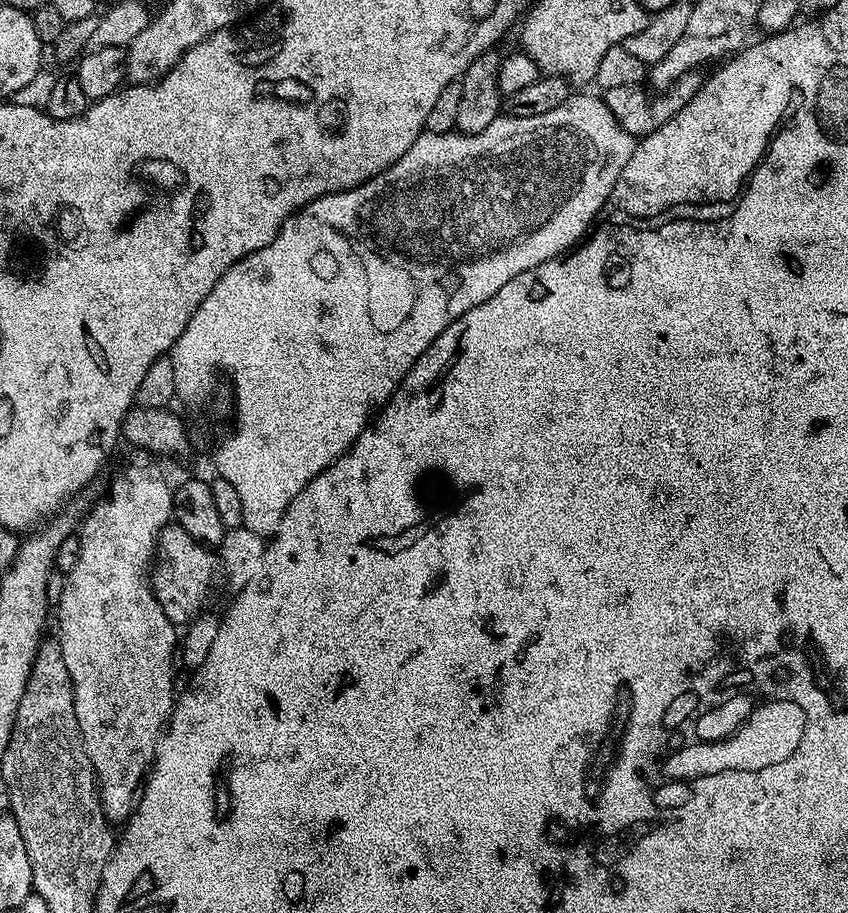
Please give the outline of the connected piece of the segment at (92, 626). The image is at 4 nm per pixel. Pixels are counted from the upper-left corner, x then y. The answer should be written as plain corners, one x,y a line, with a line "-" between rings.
132,464
125,472
120,472
112,480
112,485
108,488
108,493
104,496
104,504
100,504
88,517
84,520
84,525
79,525
78,535
81,542
81,549
78,552
78,562
74,562
74,570
70,570
66,573
65,586
62,590
62,598
58,601
58,608
60,608
60,633
58,633
58,639
60,642
60,649
62,650
62,658
66,658
66,670
70,670
70,678
72,679
72,685
74,686
74,714
78,718
78,730
82,734
82,742
84,743
84,749
86,754
90,758
92,768
96,772
96,782
100,790
100,801
102,802
102,810
104,816
108,820
108,823
113,826
123,825
132,816
132,811
136,809
137,799
142,791
142,785
152,767
152,760
156,757
156,745
160,743
161,735
168,723
168,717
172,715
172,709
174,707
174,692
172,696
172,660
174,664
174,657
178,652
178,628
170,622
170,618
166,618
166,613
163,612
162,606
158,606
158,598
152,592
152,586
149,580
150,565
153,563
156,555
156,539
160,537
160,532
163,530
168,523
172,520
172,493
173,489
168,488
168,484
160,476
155,476
152,473
152,468
148,464

